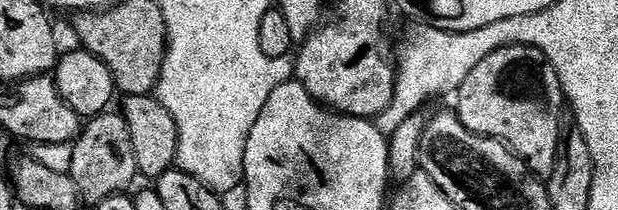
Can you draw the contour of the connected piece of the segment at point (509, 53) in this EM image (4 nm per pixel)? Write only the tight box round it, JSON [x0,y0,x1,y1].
[456,45,564,179]

